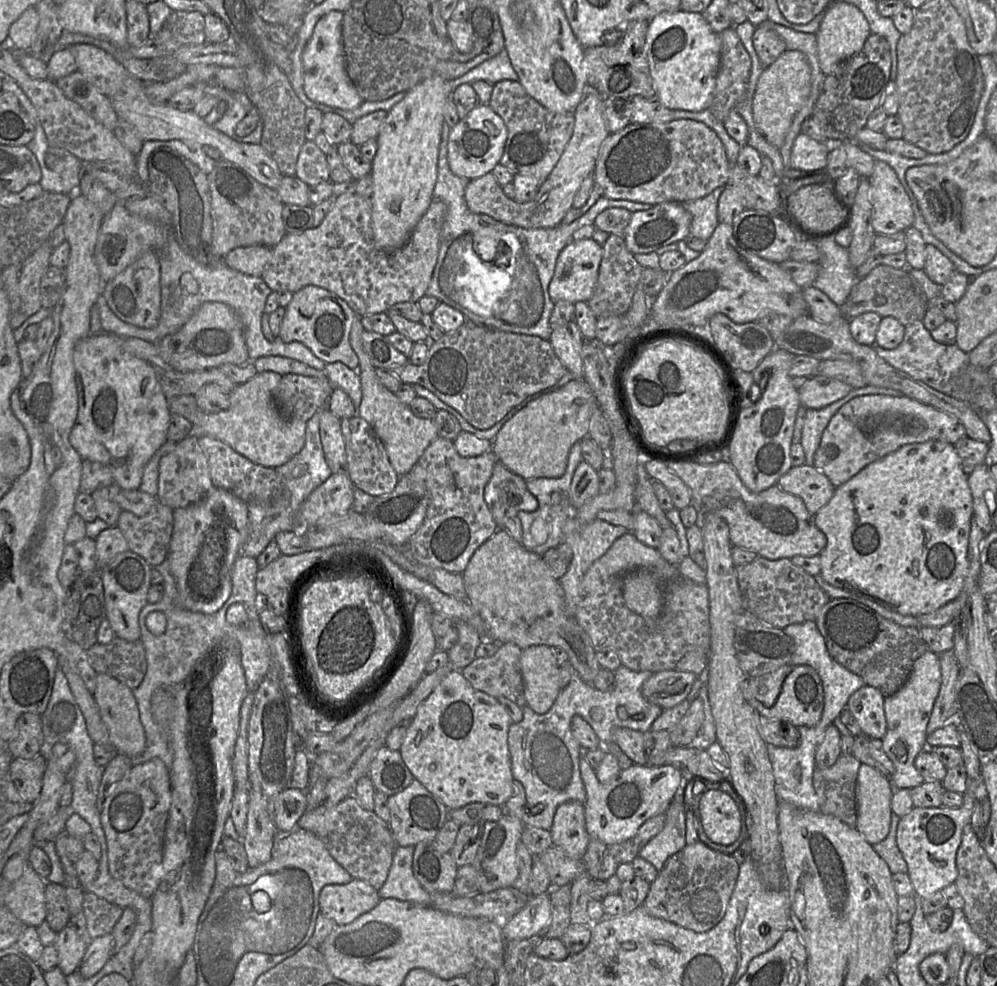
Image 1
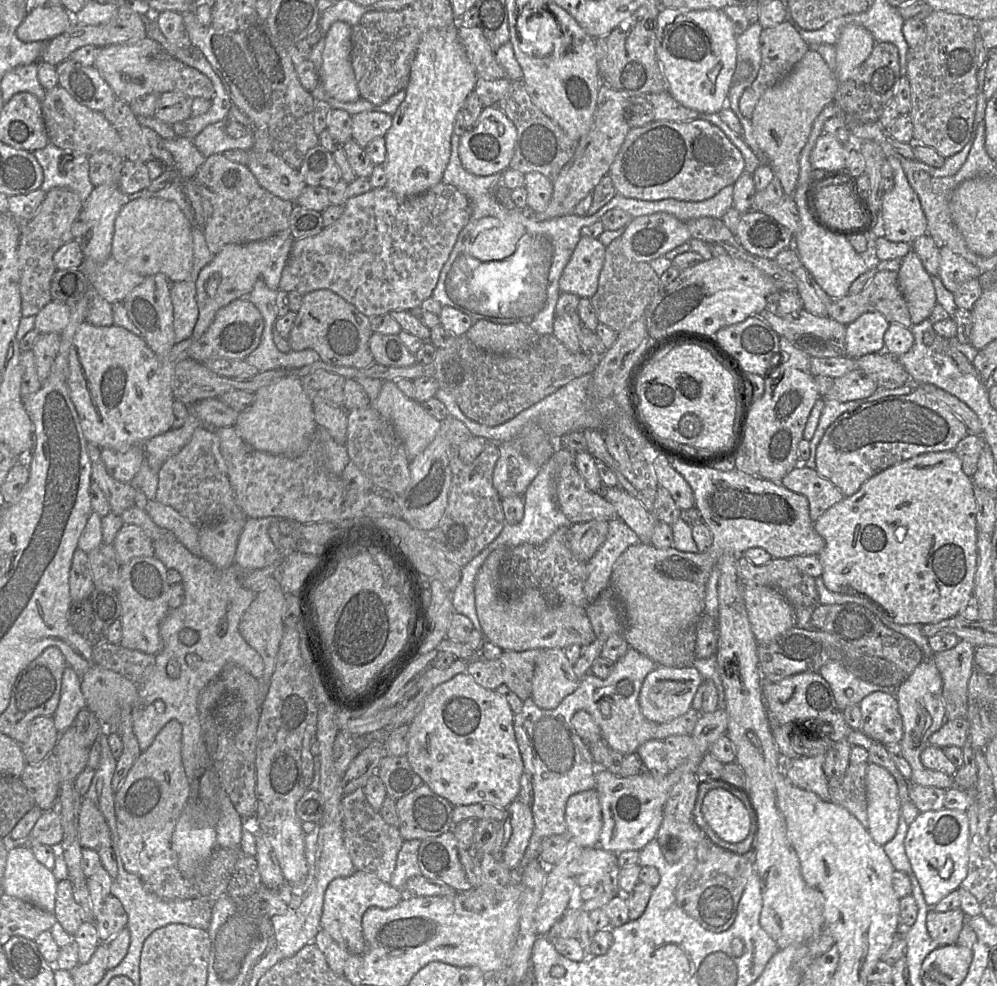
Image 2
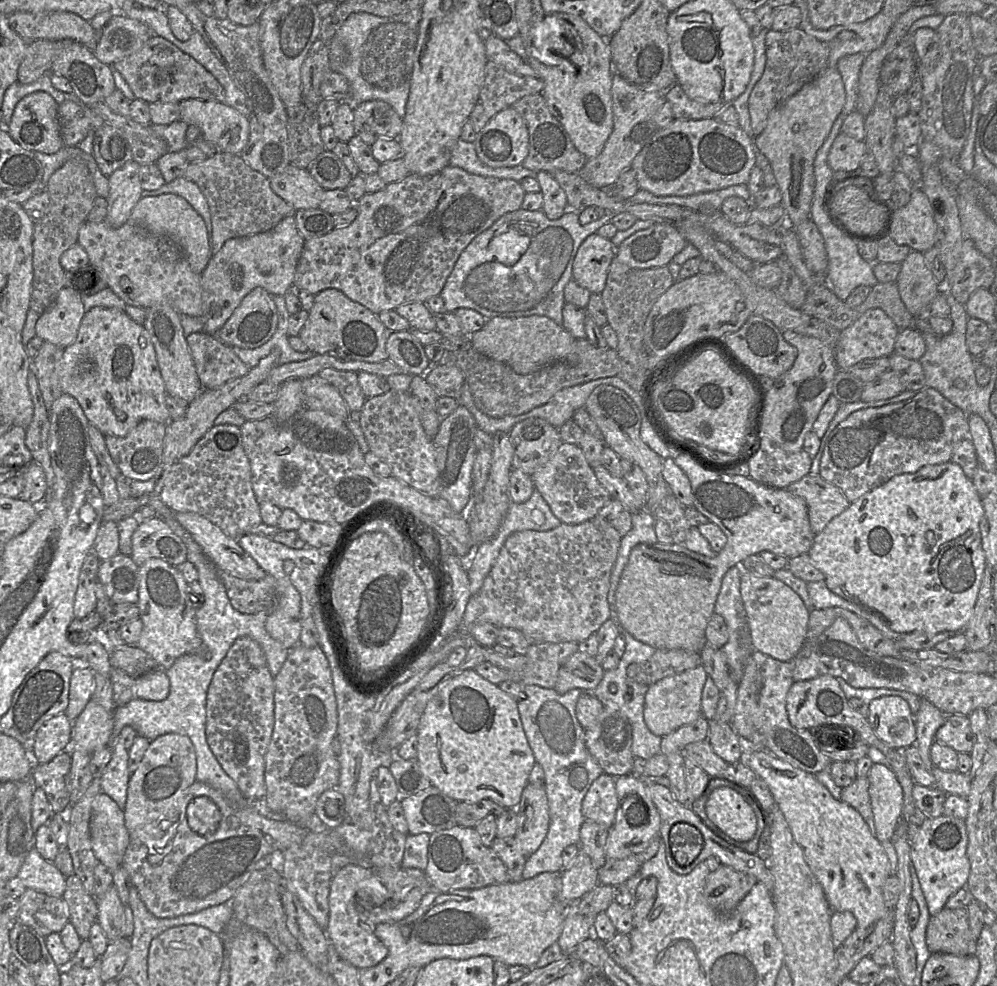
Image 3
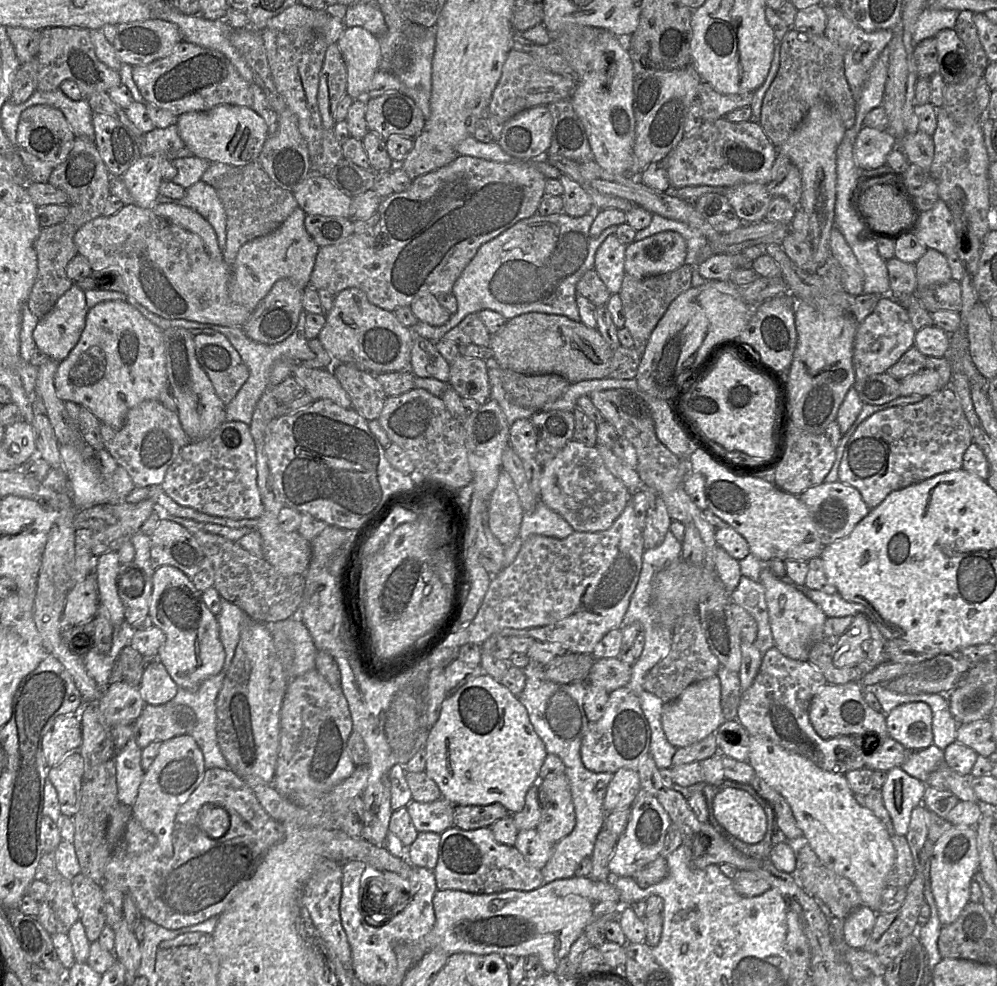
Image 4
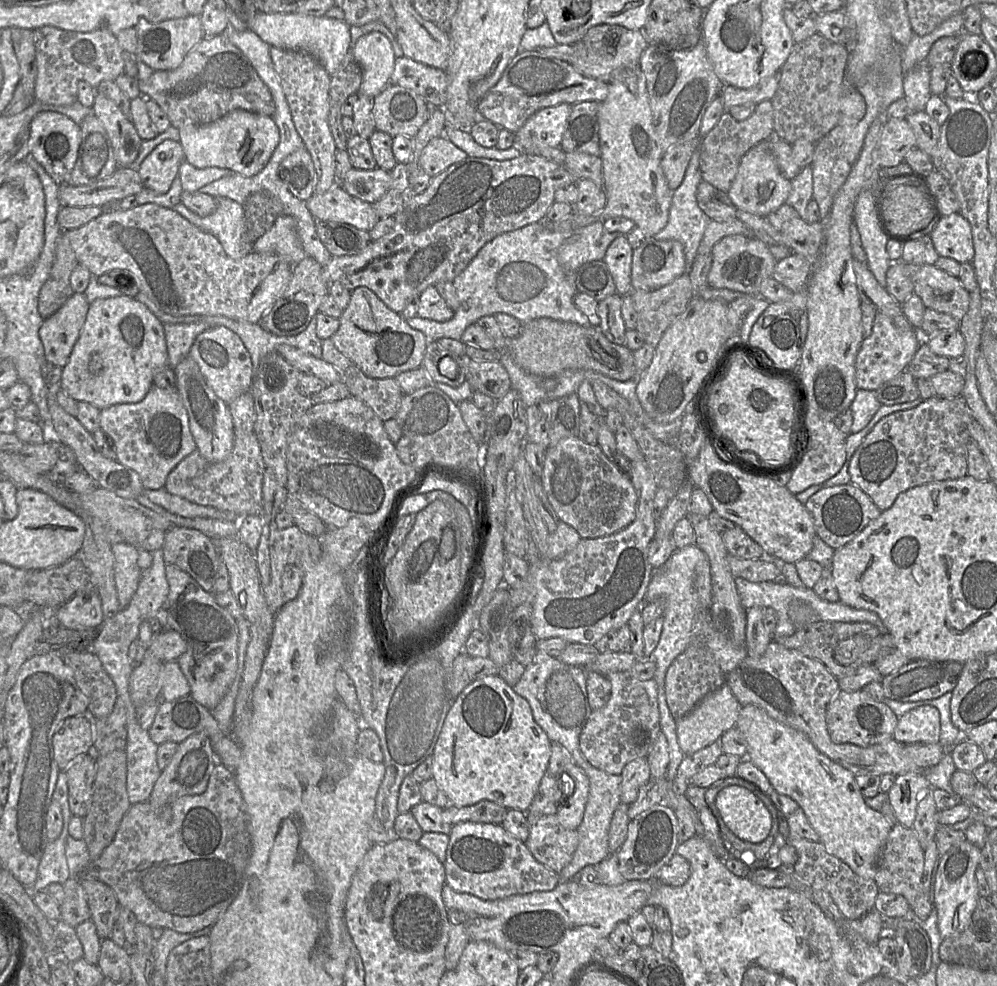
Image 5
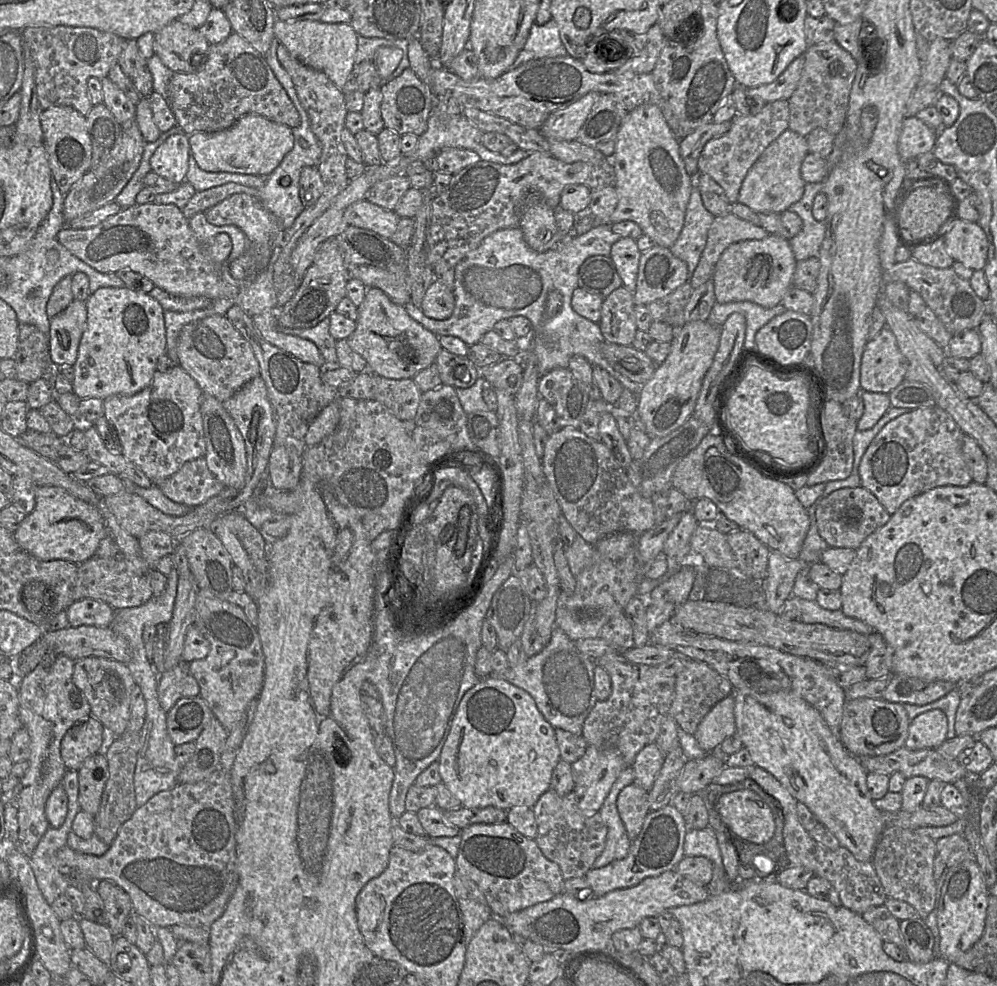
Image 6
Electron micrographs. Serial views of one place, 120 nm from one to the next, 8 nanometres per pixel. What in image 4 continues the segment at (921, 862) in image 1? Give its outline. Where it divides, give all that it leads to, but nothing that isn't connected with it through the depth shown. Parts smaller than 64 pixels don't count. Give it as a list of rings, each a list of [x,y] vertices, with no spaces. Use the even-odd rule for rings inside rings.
[[[953,825],[934,843],[930,882],[941,925],[953,923],[969,902],[970,883],[978,865],[975,826]]]

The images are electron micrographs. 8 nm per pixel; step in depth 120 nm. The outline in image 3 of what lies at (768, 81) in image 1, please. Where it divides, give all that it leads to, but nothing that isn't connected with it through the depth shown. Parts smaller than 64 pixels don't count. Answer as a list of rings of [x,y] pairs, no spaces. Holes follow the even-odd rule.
[[[828,66],[796,94],[773,109],[768,115],[765,128],[754,136],[754,144],[768,159],[781,191],[780,205],[785,209],[785,219],[791,229],[810,218],[815,188],[815,156],[829,135],[833,123],[841,114],[845,102],[843,79],[836,67]]]

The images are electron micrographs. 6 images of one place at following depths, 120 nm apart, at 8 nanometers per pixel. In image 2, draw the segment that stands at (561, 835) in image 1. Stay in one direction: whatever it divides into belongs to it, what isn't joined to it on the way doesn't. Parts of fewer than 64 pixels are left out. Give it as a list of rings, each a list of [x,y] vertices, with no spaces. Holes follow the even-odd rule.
[[[595,788],[568,798],[565,821],[569,839],[573,839],[583,849],[598,846],[603,819]]]

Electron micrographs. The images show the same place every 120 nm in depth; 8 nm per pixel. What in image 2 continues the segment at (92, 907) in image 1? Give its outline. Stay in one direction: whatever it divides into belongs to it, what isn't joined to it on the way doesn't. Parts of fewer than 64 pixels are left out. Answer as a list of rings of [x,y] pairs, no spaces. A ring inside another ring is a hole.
[[[110,895],[106,898],[100,914],[94,919],[101,942],[108,942],[128,926],[128,915],[122,903]]]

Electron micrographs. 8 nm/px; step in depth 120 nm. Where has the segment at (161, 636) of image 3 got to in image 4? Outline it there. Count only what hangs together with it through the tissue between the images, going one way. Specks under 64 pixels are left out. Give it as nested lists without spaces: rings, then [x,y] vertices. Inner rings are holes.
[[[169,565],[157,567],[151,580],[149,617],[166,638],[155,660],[164,665],[178,687],[196,689],[207,678],[218,675],[224,667],[225,652],[219,639],[216,615],[204,604],[202,592],[177,568]]]

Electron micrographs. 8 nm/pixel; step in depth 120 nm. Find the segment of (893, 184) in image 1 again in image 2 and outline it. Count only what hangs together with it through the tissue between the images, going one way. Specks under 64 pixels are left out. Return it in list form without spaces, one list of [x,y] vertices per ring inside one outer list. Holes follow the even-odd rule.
[[[890,156],[887,162],[893,171],[894,186],[882,196],[881,210],[876,218],[878,236],[892,242],[911,244],[919,236],[927,234],[927,219],[898,158]]]

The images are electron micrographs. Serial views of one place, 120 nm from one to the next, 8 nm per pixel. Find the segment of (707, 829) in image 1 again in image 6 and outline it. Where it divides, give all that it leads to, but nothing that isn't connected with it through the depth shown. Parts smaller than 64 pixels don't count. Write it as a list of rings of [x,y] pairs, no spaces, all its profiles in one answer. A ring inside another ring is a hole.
[[[752,791],[722,794],[716,800],[716,809],[722,823],[746,841],[764,844],[774,834],[775,822],[769,806]]]

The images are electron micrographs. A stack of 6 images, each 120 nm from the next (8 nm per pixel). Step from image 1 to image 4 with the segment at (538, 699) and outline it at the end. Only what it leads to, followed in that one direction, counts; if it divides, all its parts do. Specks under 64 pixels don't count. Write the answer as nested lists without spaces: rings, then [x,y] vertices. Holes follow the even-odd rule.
[[[618,657],[596,659],[584,682],[603,687],[611,693],[628,684],[631,666],[622,662]]]

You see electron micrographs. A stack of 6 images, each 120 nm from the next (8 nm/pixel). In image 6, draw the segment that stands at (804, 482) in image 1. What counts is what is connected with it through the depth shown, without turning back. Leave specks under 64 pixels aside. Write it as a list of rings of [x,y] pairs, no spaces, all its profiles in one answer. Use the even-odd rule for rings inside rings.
[[[862,486],[841,488],[817,501],[815,515],[818,531],[829,547],[857,549],[870,534],[883,527],[891,517],[877,497]]]

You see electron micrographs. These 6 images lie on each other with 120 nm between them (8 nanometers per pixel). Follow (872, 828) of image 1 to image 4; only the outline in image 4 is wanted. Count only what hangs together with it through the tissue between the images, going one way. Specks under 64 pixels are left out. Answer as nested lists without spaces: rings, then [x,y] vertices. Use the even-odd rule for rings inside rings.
[[[895,767],[887,771],[887,779],[881,788],[881,792],[885,808],[892,820],[894,834],[906,835],[911,813],[916,806],[922,803],[925,788],[924,782],[910,776],[901,767]]]

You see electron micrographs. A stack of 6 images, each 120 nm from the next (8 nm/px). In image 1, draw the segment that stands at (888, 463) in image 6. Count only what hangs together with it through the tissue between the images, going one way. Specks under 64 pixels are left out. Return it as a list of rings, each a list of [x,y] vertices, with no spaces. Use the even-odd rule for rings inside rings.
[[[858,396],[843,405],[831,418],[816,451],[814,467],[823,472],[836,488],[847,482],[870,463],[896,451],[903,445],[928,440],[940,440],[954,445],[959,439],[966,436],[966,429],[963,423],[955,416],[908,396]]]

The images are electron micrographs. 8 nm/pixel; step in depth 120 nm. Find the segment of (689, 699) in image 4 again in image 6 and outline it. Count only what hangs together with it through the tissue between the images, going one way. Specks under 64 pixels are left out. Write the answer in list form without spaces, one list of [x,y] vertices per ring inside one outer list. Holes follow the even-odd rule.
[[[733,690],[730,695],[714,705],[699,723],[693,736],[707,753],[719,749],[719,745],[727,737],[736,733],[734,706]]]

